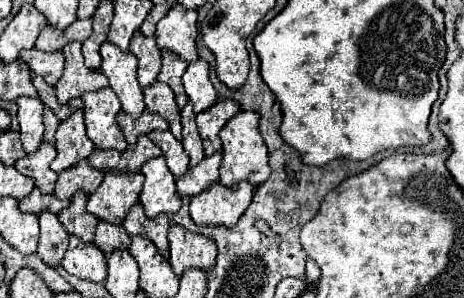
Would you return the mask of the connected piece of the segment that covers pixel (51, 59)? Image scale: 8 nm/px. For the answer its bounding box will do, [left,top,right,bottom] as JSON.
[21,48,63,86]

